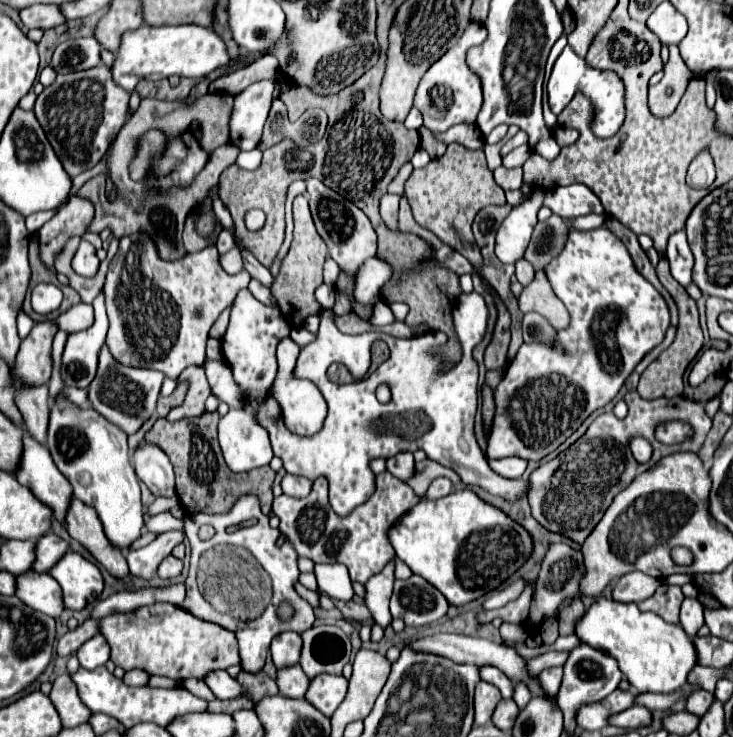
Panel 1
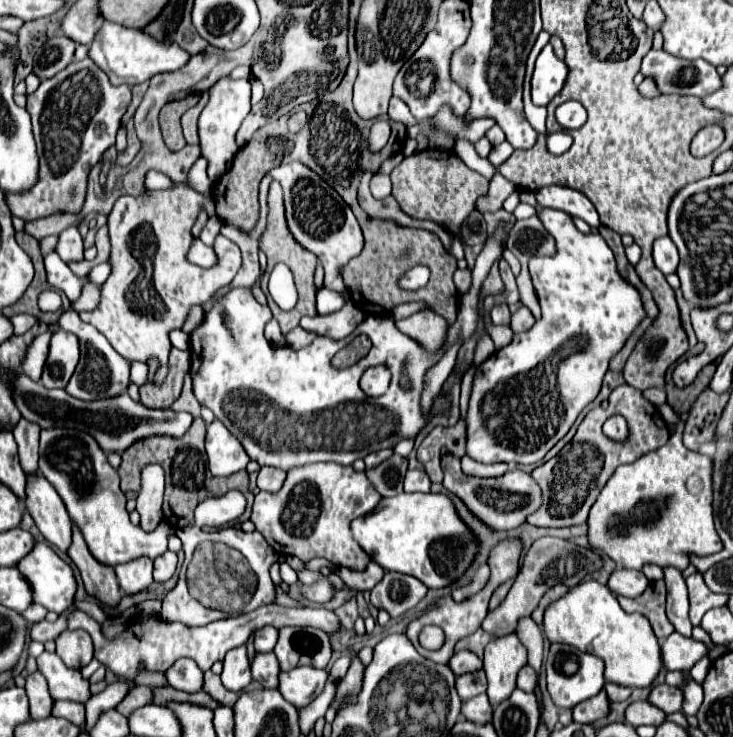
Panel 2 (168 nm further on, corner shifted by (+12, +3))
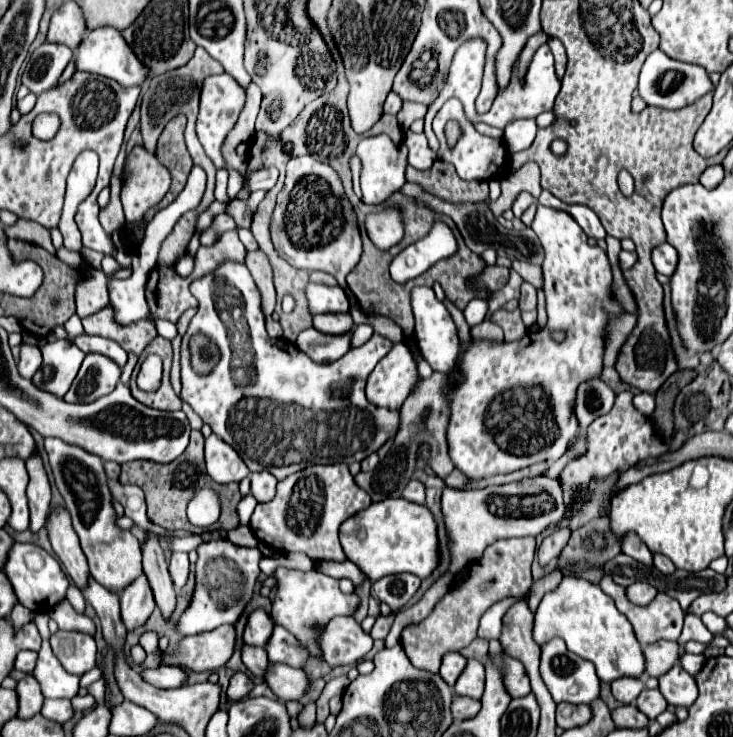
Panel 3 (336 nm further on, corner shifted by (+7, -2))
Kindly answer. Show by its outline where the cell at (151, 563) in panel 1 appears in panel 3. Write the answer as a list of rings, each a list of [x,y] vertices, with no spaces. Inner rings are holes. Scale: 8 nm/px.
[[[145,575],[135,579],[129,587],[125,587],[121,591],[119,599],[121,599],[121,619],[123,619],[127,631],[133,631],[133,629],[145,625],[145,621],[149,619],[149,615],[155,609],[153,593],[151,593],[151,587],[149,587],[149,581],[145,579]]]

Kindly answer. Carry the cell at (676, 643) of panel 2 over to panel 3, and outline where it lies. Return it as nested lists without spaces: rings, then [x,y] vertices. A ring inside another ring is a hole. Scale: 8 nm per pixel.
[[[657,641],[643,649],[645,655],[645,675],[659,677],[667,673],[679,661],[679,645],[675,641]]]

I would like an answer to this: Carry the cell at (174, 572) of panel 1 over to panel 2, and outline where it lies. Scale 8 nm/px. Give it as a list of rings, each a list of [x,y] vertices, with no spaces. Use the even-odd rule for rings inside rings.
[[[170,550],[164,552],[162,556],[158,556],[158,558],[154,560],[154,582],[166,582],[166,580],[174,574],[176,562],[178,562],[178,558],[176,558],[176,554],[170,552]]]

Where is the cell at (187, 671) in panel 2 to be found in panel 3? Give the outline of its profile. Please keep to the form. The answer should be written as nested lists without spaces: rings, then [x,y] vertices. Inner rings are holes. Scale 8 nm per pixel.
[[[159,665],[157,669],[141,669],[141,679],[157,689],[173,689],[185,681],[185,673],[177,667]]]

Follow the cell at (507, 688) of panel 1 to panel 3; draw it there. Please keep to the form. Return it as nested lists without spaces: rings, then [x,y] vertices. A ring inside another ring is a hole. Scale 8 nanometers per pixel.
[[[449,653],[441,661],[439,675],[441,675],[441,679],[445,679],[445,683],[449,683],[449,687],[453,687],[463,669],[465,669],[465,657],[461,653]]]

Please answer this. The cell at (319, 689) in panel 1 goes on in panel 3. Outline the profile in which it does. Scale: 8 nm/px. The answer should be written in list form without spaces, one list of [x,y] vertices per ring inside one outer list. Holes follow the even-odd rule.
[[[269,663],[265,683],[281,701],[297,701],[309,687],[309,681],[301,669],[281,663]]]

